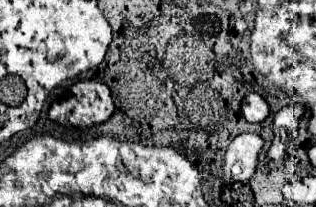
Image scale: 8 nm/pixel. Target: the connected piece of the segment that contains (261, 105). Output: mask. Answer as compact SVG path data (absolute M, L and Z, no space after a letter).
M251 92L251 94L245 96L245 100L241 104L241 110L243 110L247 122L263 122L269 116L269 104L267 104L267 100L261 98L255 92Z

